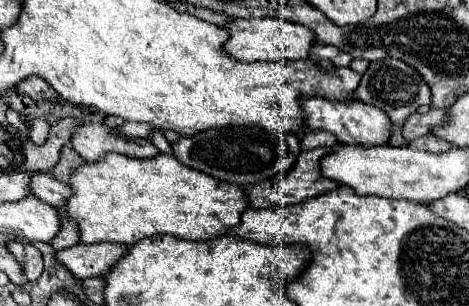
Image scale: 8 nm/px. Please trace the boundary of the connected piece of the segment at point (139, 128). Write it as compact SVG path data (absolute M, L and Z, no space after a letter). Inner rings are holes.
M125 121L117 131L121 135L127 135L127 137L147 137L153 131L153 127L147 125L147 123L131 123L131 121Z

